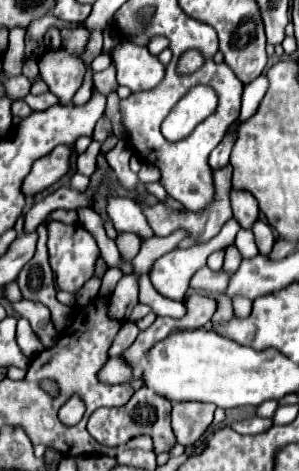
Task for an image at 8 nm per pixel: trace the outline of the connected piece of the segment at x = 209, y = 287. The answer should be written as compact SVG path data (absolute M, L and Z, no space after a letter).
M204 266L192 276L190 288L198 290L206 296L216 298L220 292L226 290L226 284L230 282L230 274L234 274L234 272L226 272L226 270L224 272L212 272L208 266Z

